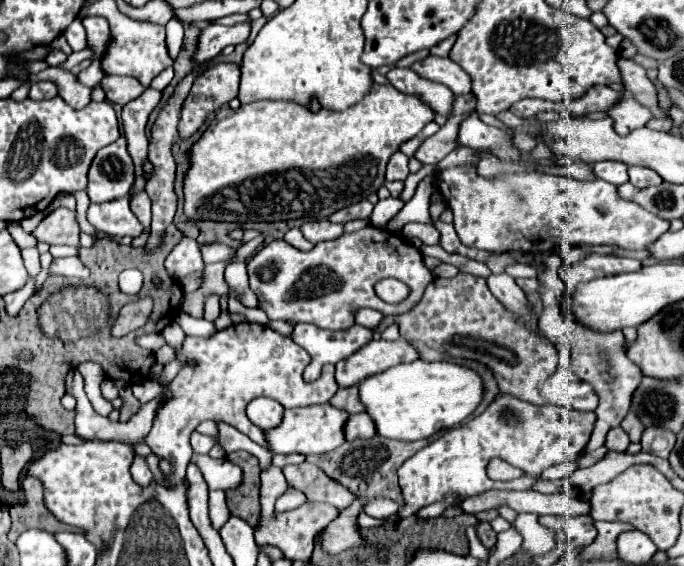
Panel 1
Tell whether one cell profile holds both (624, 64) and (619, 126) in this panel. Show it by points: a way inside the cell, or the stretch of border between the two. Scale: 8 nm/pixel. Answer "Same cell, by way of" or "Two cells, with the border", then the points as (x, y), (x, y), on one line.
Two cells, with the border (625, 89), (629, 90), (633, 94), (633, 97), (636, 97), (636, 100), (640, 102), (640, 104), (643, 104), (644, 106), (650, 108), (654, 118)

